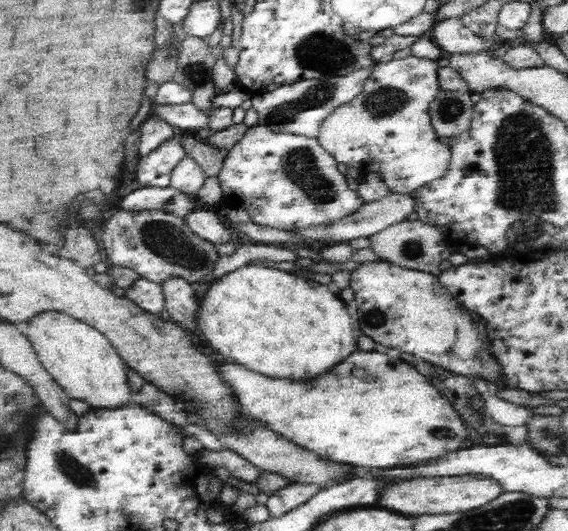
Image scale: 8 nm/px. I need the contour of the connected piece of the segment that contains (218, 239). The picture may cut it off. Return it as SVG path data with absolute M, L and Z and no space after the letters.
M195 208L182 218L193 233L212 244L231 243L233 241L230 226L221 222L218 212Z

